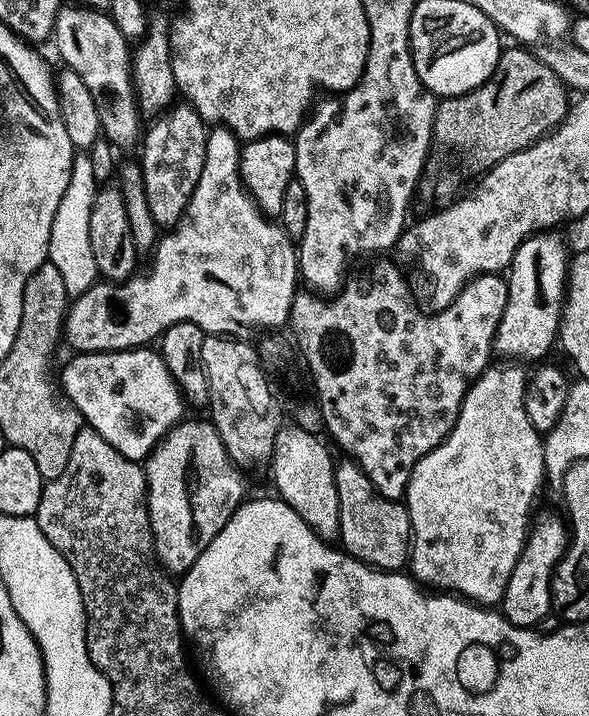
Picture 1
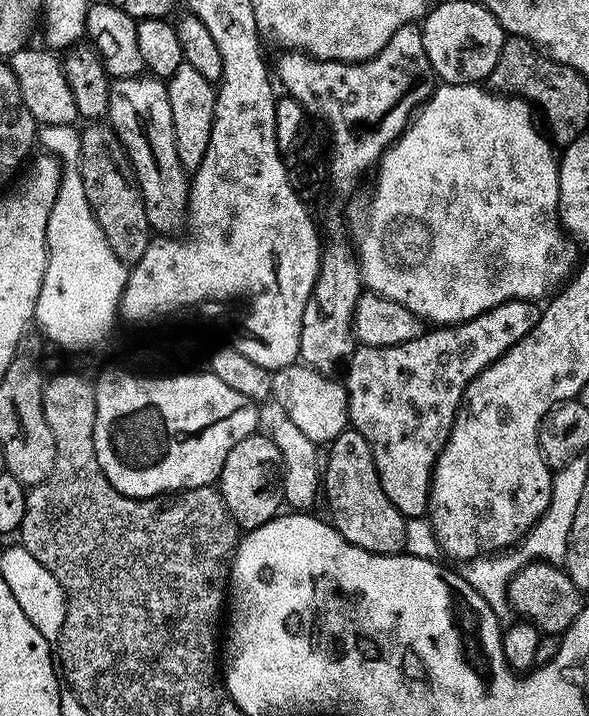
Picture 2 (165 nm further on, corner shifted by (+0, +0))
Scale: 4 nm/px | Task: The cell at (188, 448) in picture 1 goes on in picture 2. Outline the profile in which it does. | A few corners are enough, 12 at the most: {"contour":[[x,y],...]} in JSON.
{"contour":[[271,435],[226,454],[218,491],[244,530],[281,511]]}

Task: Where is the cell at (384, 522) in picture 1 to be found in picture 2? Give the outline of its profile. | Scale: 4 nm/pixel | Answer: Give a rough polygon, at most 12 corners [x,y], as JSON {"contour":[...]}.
{"contour":[[370,442],[329,443],[332,527],[376,556],[403,553],[408,520],[382,490]]}

